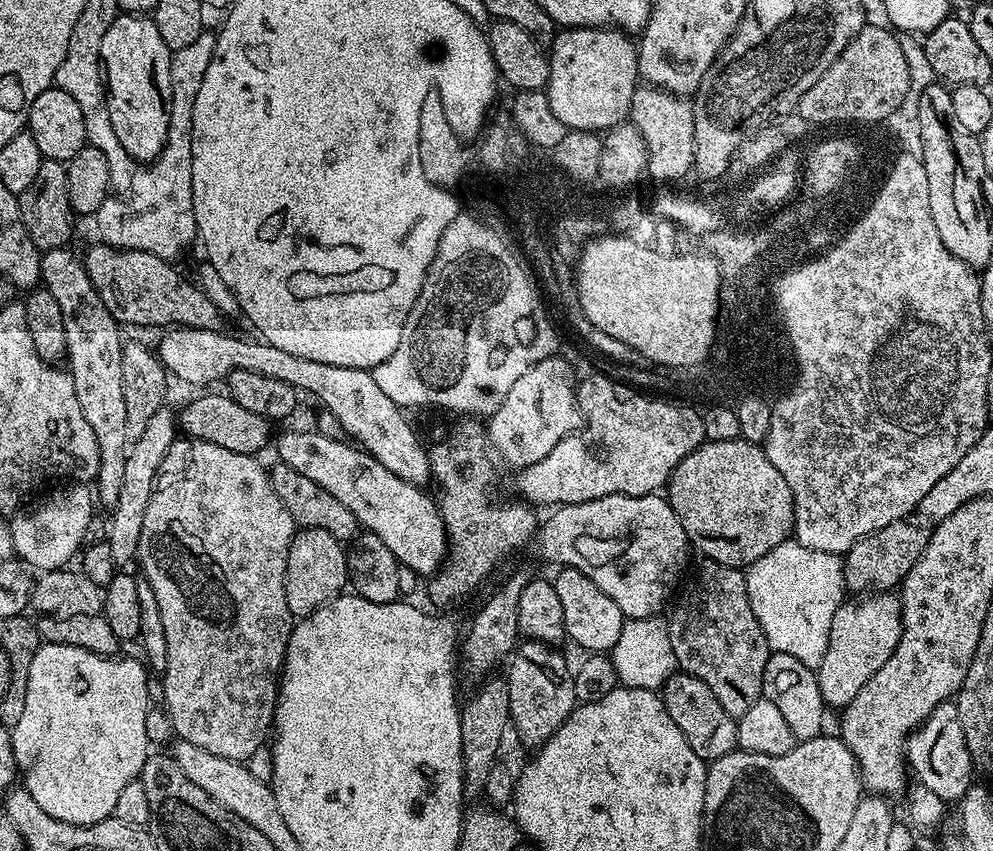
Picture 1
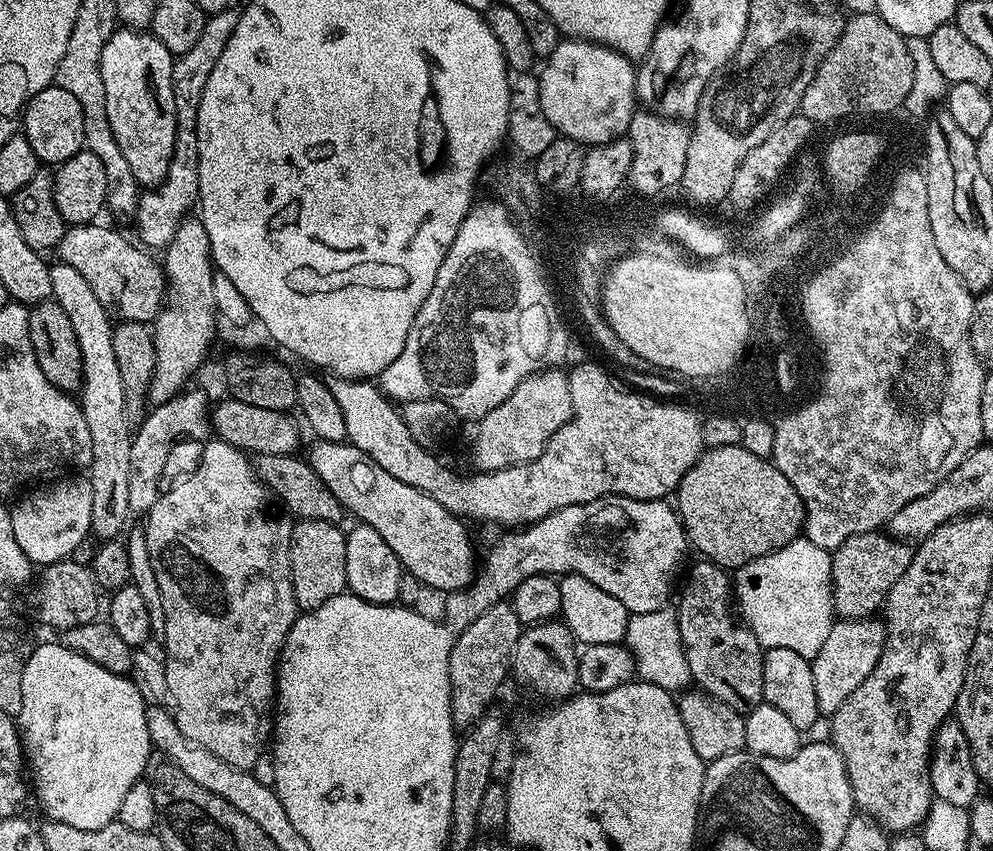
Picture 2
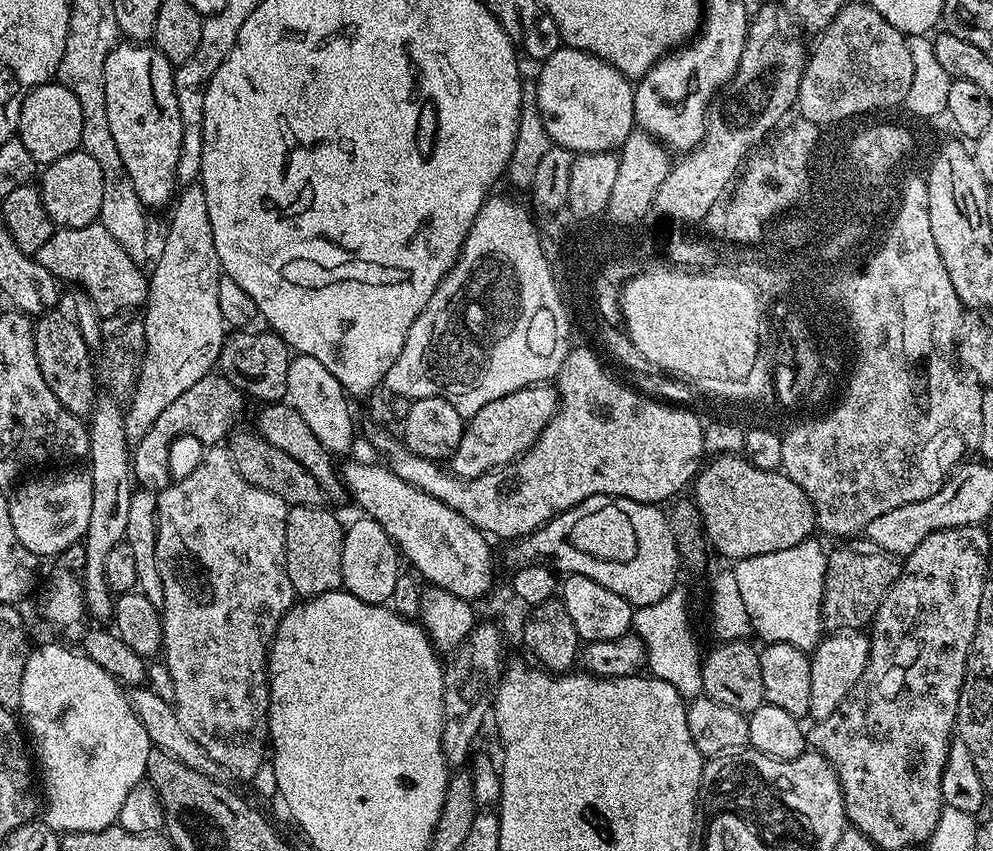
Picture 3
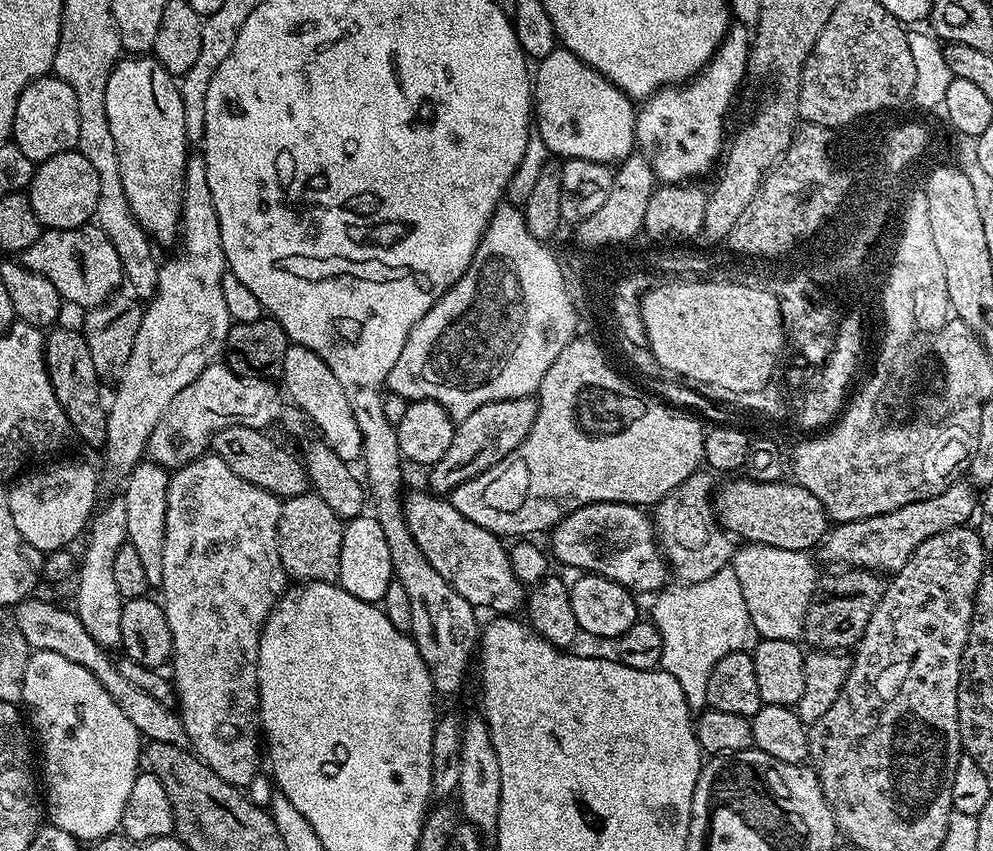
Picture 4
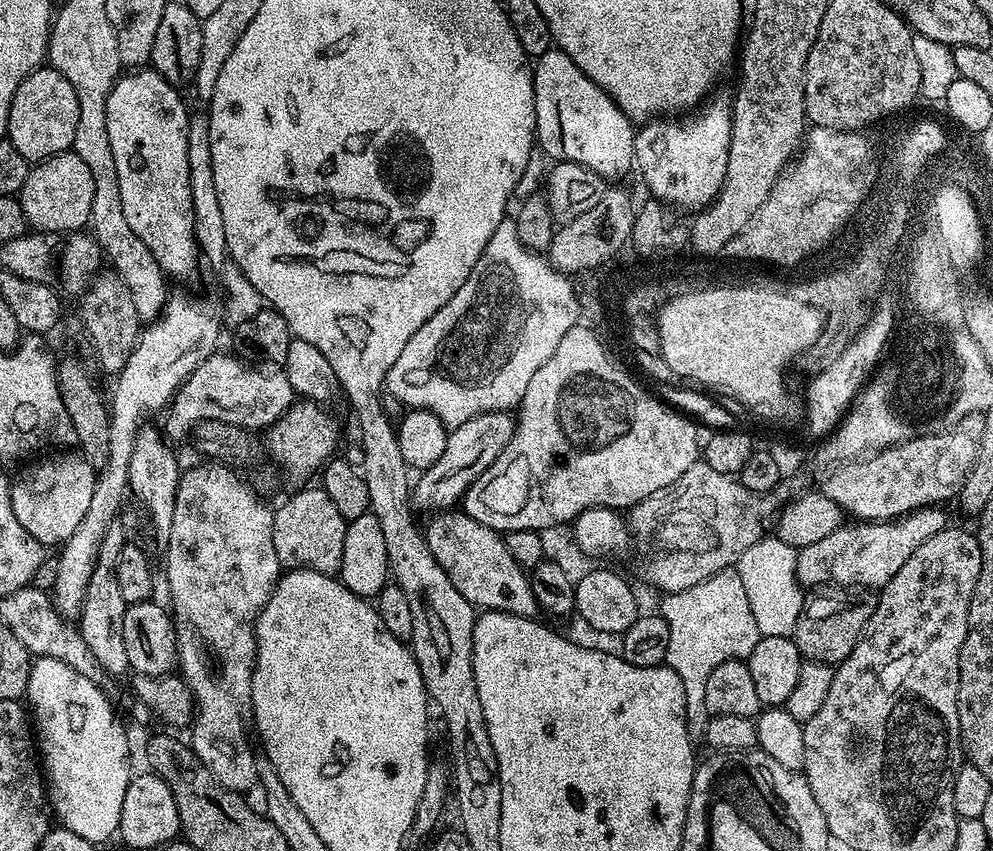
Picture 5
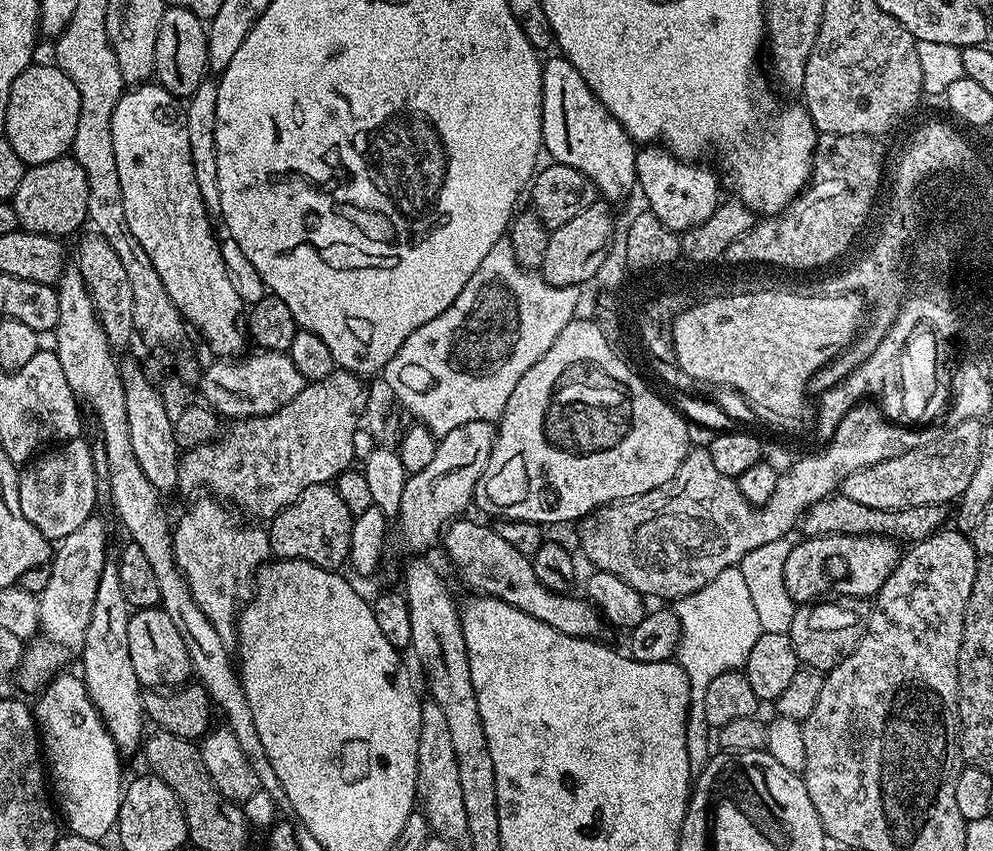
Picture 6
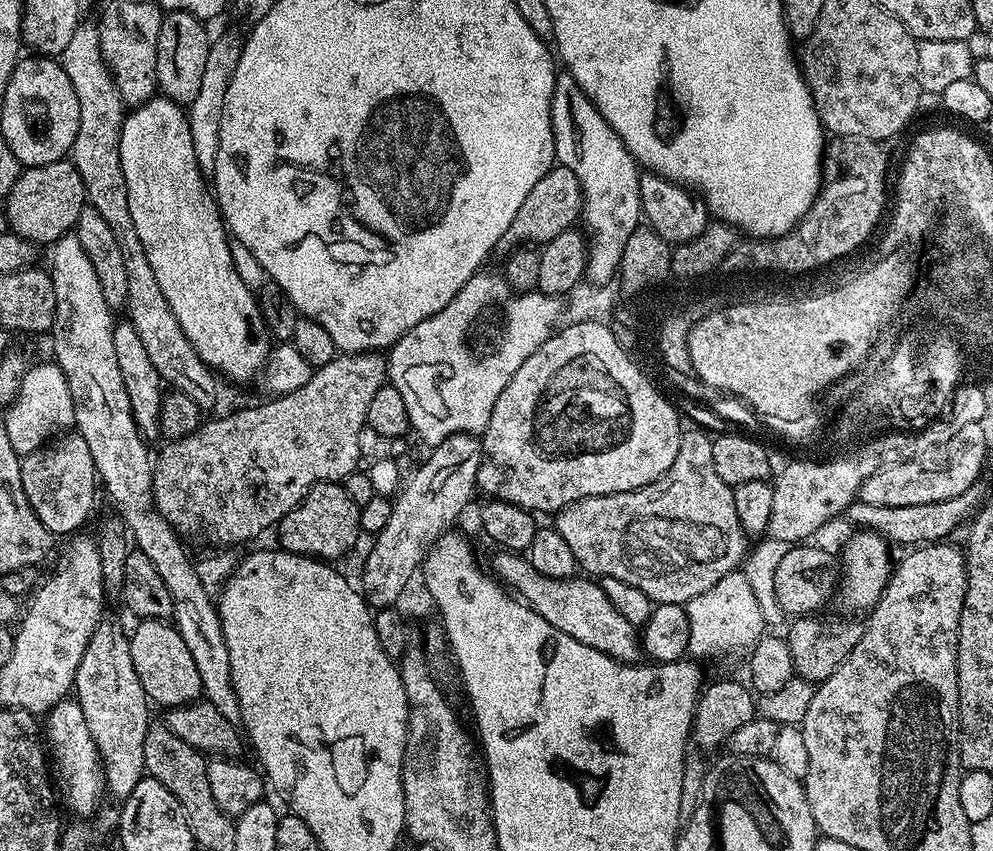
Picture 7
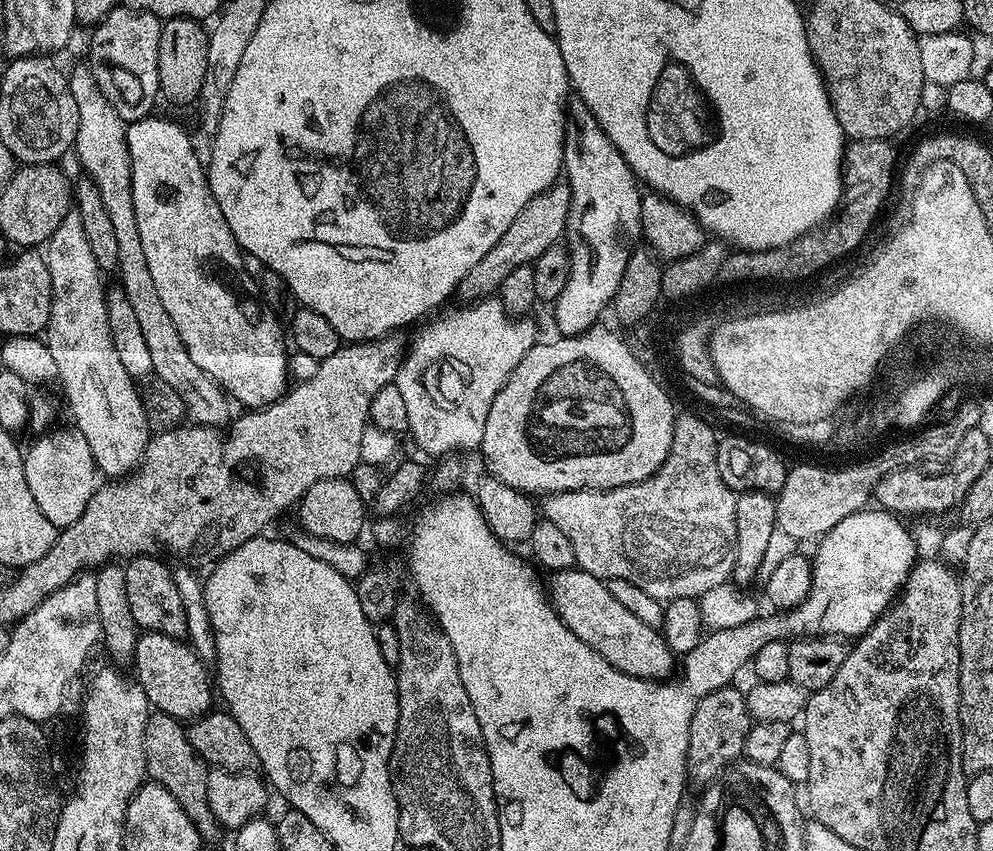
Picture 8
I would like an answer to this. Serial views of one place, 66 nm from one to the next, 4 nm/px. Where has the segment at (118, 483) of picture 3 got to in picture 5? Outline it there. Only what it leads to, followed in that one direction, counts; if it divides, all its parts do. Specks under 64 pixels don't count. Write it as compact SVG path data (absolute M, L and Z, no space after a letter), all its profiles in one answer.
M111 524L102 534L102 546L98 546L94 574L90 574L90 586L86 586L84 606L78 617L78 627L82 638L86 638L86 646L94 650L94 658L98 658L105 672L113 678L119 678L123 672L129 671L126 641L122 638L122 618L129 604L122 598L122 589L118 587L118 558L126 543L122 524Z

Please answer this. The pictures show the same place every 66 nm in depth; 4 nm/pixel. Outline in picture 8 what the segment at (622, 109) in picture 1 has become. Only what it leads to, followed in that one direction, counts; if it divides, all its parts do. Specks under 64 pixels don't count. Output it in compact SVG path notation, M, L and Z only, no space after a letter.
M573 99L566 109L562 172L572 192L566 233L570 266L568 281L561 296L555 300L554 309L557 333L577 336L593 327L602 309L616 299L622 270L626 270L626 262L632 257L635 240L639 241L642 236L642 188L618 146L614 146L614 142L606 138L602 126L598 126L598 118L594 118L578 99Z

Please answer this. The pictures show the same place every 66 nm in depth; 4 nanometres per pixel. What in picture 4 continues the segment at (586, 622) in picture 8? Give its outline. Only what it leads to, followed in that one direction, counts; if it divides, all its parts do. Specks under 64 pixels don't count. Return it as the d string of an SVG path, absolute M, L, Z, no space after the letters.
M423 491L412 492L409 496L407 493L404 517L406 526L410 528L414 542L418 542L418 550L422 550L426 562L430 562L430 566L434 566L434 570L438 570L438 574L442 574L442 578L446 578L446 582L450 582L450 586L454 586L454 590L458 590L458 594L462 594L462 598L466 598L466 602L470 602L473 608L493 608L496 611L493 613L496 614L519 613L516 611L519 608L521 611L526 604L526 588L518 578L514 578L514 570L510 570L508 548L500 545L503 544L501 537L478 526L478 522L470 522L470 518L462 518L462 514L458 514L458 510L454 510L454 506L447 499L431 491Z

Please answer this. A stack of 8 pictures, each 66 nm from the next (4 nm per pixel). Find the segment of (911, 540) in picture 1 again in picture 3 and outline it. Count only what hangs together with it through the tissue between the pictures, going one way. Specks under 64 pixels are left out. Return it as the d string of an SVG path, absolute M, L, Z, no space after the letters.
M836 548L827 553L828 565L824 579L824 597L820 618L823 627L829 633L864 630L876 617L882 598L898 578L902 567L897 557L887 555L879 550L859 552L856 548Z

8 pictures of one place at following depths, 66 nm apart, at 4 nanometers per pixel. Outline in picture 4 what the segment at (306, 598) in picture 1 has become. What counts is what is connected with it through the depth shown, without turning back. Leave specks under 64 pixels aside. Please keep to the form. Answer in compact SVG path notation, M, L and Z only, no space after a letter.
M309 490L301 494L301 496L290 496L283 501L280 507L280 517L278 518L278 550L282 558L282 566L285 573L289 577L293 576L296 582L332 582L337 579L339 574L339 555L342 553L342 536L344 532L345 521L338 518L338 514L334 514L334 510L330 510L330 506L326 506L326 502L322 502L322 498L318 498L316 493Z

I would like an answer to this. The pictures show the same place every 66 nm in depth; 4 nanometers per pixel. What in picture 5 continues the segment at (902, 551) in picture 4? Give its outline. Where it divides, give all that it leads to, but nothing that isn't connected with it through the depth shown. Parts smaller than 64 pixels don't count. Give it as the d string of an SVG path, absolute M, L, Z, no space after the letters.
M929 506L917 508L907 516L897 516L887 522L870 520L845 523L844 527L834 530L834 534L797 551L798 582L808 590L821 586L879 590L890 582L890 578L894 578L894 574L898 574L898 570L902 570L906 558L910 558L910 554L914 554L914 550L918 550L926 538L934 538L934 534L949 527L950 520L944 510L940 506Z

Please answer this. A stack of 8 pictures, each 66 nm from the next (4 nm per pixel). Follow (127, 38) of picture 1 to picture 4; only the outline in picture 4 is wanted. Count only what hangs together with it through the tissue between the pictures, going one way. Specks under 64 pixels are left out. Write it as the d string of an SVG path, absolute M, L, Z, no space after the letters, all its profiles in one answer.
M132 54L117 60L110 82L106 82L106 118L110 122L110 134L114 134L118 166L122 170L122 190L126 190L126 202L130 202L134 218L157 245L175 245L180 235L184 175L190 155L186 118L177 81L151 55Z

